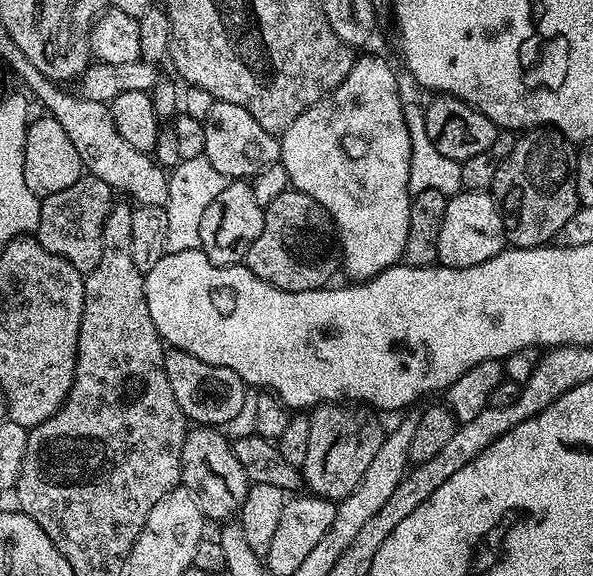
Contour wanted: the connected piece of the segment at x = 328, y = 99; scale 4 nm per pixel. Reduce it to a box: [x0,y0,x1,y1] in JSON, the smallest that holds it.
[279,54,411,281]

